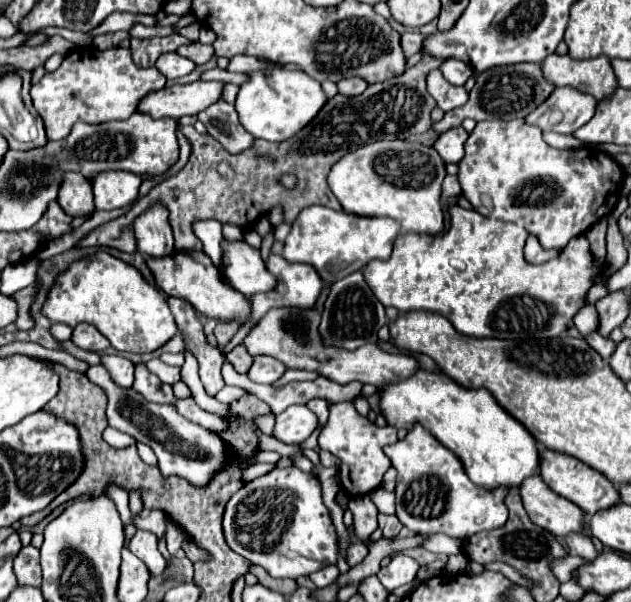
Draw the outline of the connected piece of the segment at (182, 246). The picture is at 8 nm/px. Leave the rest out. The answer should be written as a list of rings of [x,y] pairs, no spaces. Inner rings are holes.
[[[425,55],[417,65],[405,69],[403,75],[391,77],[379,85],[369,85],[363,95],[329,97],[307,129],[301,129],[301,133],[289,141],[271,143],[255,139],[249,149],[237,155],[221,149],[221,143],[209,133],[203,135],[197,133],[195,127],[181,127],[193,147],[187,165],[177,175],[153,187],[125,215],[93,229],[79,241],[79,247],[115,247],[125,253],[135,253],[137,239],[133,233],[133,221],[151,209],[153,203],[161,203],[169,211],[176,251],[203,251],[199,237],[193,233],[193,223],[199,219],[217,219],[223,225],[229,223],[239,229],[247,229],[247,221],[251,227],[253,221],[271,213],[273,207],[283,209],[283,221],[289,225],[295,221],[299,211],[309,205],[325,205],[339,211],[341,205],[335,201],[335,195],[327,185],[331,165],[349,151],[355,151],[375,139],[407,139],[409,135],[427,131],[431,127],[429,113],[435,107],[435,101],[425,91],[425,77],[431,69],[437,69],[439,63],[441,59]],[[287,173],[297,177],[297,183],[291,189],[281,183],[281,175]]]

